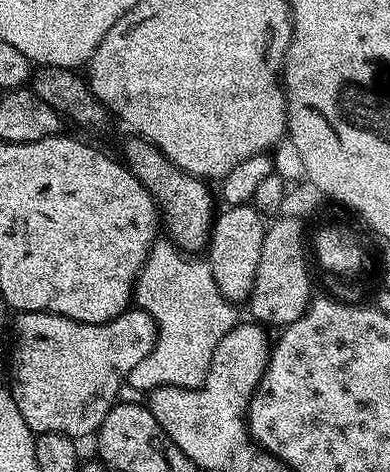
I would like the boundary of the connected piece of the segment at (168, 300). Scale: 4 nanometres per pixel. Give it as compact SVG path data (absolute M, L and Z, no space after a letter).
M169 239L155 240L134 281L133 304L152 315L158 324L158 338L148 357L133 367L129 388L149 391L162 385L199 389L208 375L216 343L236 323L235 302L222 294L212 279L212 267L205 256L179 249Z

